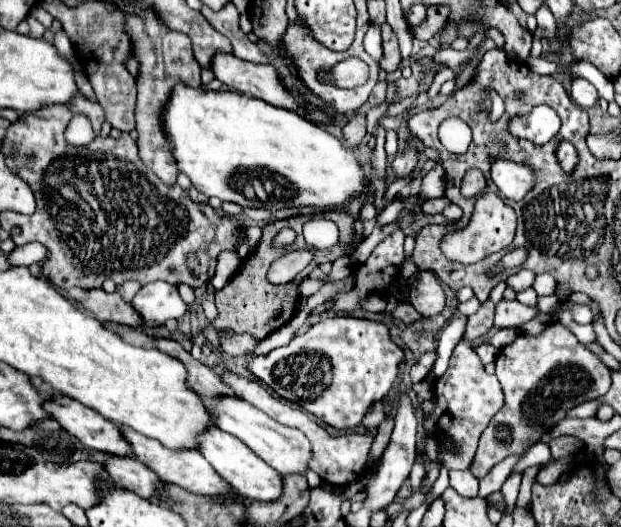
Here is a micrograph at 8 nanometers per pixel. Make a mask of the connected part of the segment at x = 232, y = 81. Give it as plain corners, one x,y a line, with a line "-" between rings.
219,50
211,58
211,70
215,78
221,80
231,90
261,98
273,106
287,108
305,116
305,110
281,86
273,66
253,64
253,62
237,58
235,54
225,54

